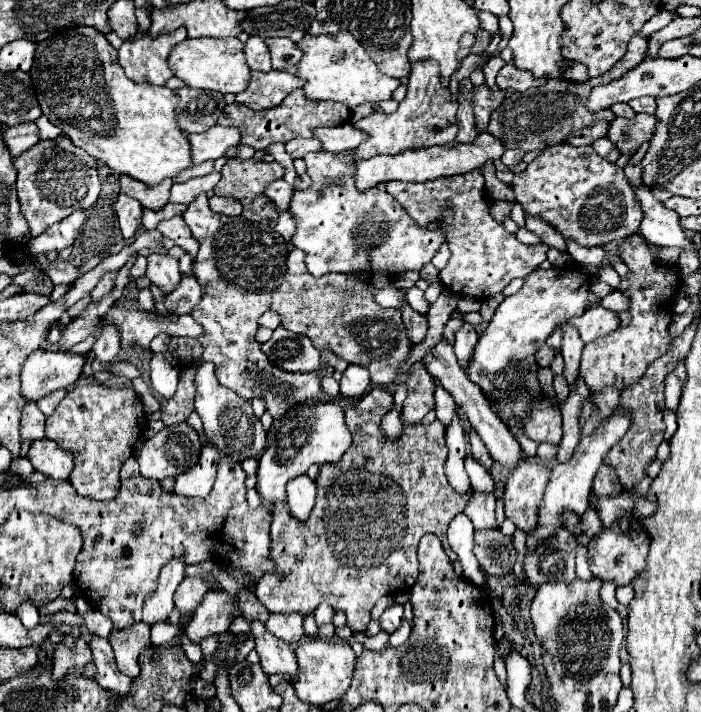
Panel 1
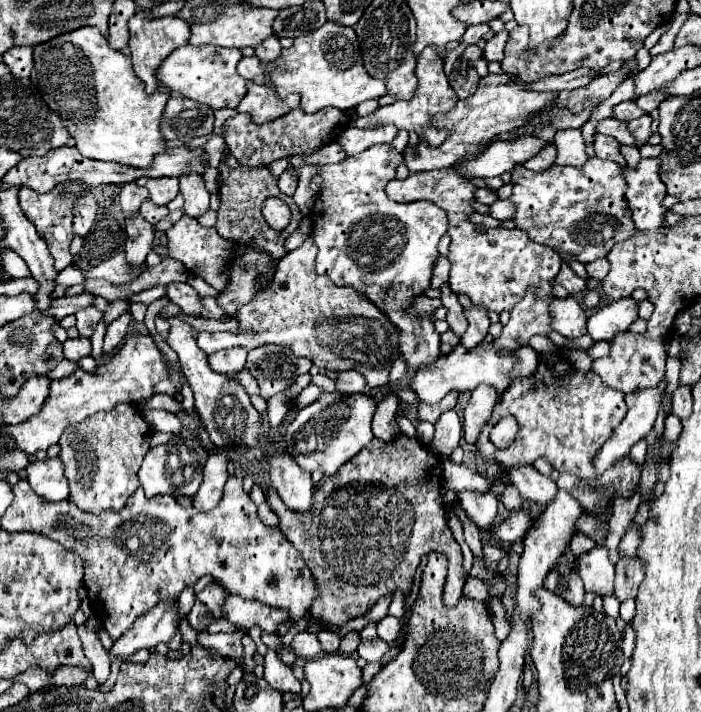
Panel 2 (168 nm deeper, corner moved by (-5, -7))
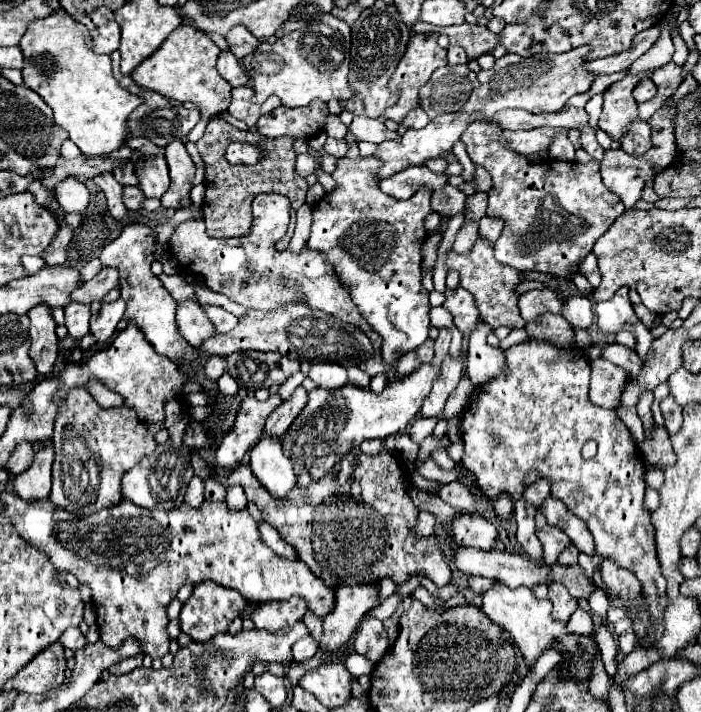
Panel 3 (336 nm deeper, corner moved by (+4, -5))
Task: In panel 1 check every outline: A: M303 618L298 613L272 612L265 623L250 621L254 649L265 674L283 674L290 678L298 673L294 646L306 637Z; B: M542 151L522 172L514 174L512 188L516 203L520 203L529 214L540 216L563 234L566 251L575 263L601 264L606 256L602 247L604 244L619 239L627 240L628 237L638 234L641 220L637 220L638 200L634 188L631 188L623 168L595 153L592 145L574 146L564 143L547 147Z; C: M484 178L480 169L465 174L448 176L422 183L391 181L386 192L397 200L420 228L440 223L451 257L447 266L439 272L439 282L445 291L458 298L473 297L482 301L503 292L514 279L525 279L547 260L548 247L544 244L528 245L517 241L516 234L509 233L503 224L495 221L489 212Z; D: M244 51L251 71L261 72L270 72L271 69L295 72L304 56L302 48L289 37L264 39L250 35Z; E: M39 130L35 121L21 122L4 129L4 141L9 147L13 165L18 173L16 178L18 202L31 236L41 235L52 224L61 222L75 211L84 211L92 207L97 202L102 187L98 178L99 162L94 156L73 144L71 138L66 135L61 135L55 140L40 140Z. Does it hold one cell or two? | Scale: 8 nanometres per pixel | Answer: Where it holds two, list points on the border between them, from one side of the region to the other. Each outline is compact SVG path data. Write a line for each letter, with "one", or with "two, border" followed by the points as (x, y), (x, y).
A: two, border (264, 623), (264, 626), (274, 635), (284, 639), (293, 646)
B: two, border (564, 237), (571, 236), (580, 244), (588, 246), (599, 245), (601, 247)
C: one
D: two, border (265, 39), (269, 54), (272, 68)
E: two, border (39, 138), (32, 146), (12, 157)

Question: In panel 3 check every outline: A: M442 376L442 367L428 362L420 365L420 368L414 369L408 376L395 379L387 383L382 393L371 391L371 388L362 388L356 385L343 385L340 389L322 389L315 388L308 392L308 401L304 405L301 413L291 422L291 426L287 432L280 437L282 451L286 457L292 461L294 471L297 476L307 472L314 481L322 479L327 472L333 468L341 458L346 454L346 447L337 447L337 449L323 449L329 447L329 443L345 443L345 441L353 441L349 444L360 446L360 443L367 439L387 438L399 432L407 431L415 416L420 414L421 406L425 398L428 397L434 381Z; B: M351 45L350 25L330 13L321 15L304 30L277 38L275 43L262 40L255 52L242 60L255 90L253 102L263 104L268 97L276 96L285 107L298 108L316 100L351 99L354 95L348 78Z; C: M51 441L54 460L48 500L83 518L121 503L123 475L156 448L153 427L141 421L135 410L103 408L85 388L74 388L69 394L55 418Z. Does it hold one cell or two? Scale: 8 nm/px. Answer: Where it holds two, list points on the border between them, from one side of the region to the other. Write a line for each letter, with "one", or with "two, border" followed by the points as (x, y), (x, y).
A: one
B: one
C: one

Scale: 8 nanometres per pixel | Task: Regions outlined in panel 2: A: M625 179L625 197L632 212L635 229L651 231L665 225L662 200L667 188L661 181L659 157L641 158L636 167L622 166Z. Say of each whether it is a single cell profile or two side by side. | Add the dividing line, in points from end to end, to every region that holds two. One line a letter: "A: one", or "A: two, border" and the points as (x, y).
A: one

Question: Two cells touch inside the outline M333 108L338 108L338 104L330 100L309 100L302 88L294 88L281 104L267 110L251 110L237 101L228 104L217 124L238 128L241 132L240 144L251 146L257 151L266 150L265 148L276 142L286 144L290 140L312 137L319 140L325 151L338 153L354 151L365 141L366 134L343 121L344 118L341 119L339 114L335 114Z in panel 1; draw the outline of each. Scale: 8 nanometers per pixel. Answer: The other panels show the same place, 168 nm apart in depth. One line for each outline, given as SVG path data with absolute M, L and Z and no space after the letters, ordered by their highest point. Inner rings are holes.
M294 88L281 104L267 110L251 110L237 101L228 104L217 124L238 128L241 132L240 144L251 146L254 150L259 151L266 150L265 148L276 142L286 144L294 139L312 138L314 128L336 127L343 122L344 118L341 119L339 114L335 114L333 108L338 108L338 104L330 100L309 100L302 88Z
M343 121L336 127L314 128L312 137L319 140L323 150L340 153L357 149L365 141L366 134Z

